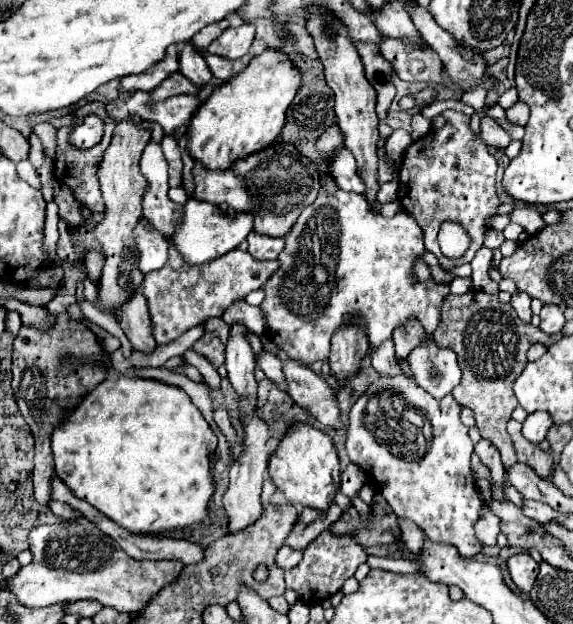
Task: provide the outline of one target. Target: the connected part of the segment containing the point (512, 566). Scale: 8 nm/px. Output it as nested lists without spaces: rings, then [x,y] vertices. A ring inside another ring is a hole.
[[[516,554],[506,560],[508,572],[512,576],[512,582],[522,590],[530,592],[534,586],[534,580],[538,576],[538,564],[532,560],[530,554]]]

